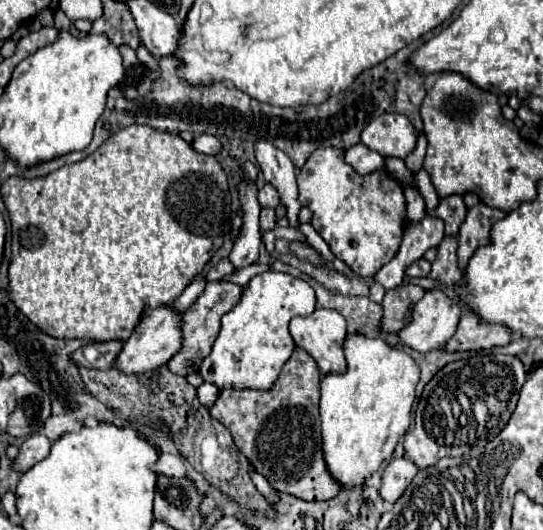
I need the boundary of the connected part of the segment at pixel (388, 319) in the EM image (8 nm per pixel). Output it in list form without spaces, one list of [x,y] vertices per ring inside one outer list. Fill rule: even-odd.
[[[403,281],[399,287],[387,291],[383,297],[383,303],[381,303],[383,305],[383,319],[379,323],[379,329],[383,333],[397,333],[409,321],[413,305],[423,295],[425,295],[423,287],[407,283],[407,281]]]

